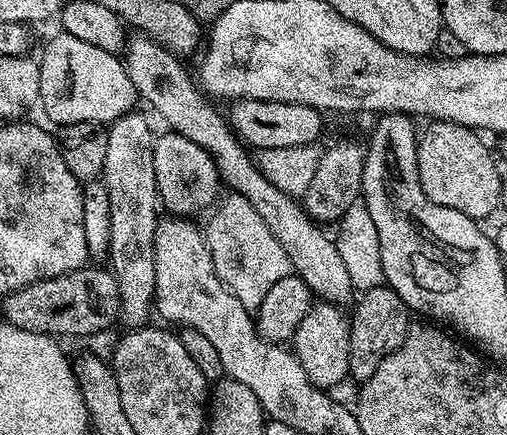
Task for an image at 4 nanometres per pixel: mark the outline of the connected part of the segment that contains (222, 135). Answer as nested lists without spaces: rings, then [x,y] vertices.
[[[136,33],[127,40],[126,46],[122,52],[124,68],[130,77],[130,81],[134,81],[134,89],[137,96],[141,100],[144,99],[169,123],[171,130],[177,135],[186,137],[190,141],[194,141],[194,145],[198,145],[202,149],[206,149],[206,153],[214,162],[216,162],[216,172],[220,174],[221,184],[229,192],[246,197],[246,201],[250,201],[250,205],[254,205],[254,209],[258,209],[258,217],[262,217],[262,221],[266,221],[266,225],[270,229],[270,233],[274,233],[274,237],[278,241],[278,245],[282,245],[282,249],[286,253],[286,257],[292,261],[292,270],[300,276],[302,281],[306,281],[306,285],[312,290],[313,296],[317,300],[326,303],[335,303],[337,305],[348,305],[353,302],[354,288],[351,283],[350,274],[346,270],[345,262],[336,248],[336,240],[331,234],[327,235],[323,226],[317,225],[313,220],[308,218],[308,212],[293,196],[288,195],[285,191],[279,191],[267,179],[259,167],[256,160],[250,154],[249,148],[238,138],[235,131],[232,130],[227,118],[223,114],[219,115],[213,104],[205,97],[204,93],[198,88],[197,82],[192,79],[189,73],[180,63],[181,60],[168,51],[160,43],[155,43],[149,35]]]

